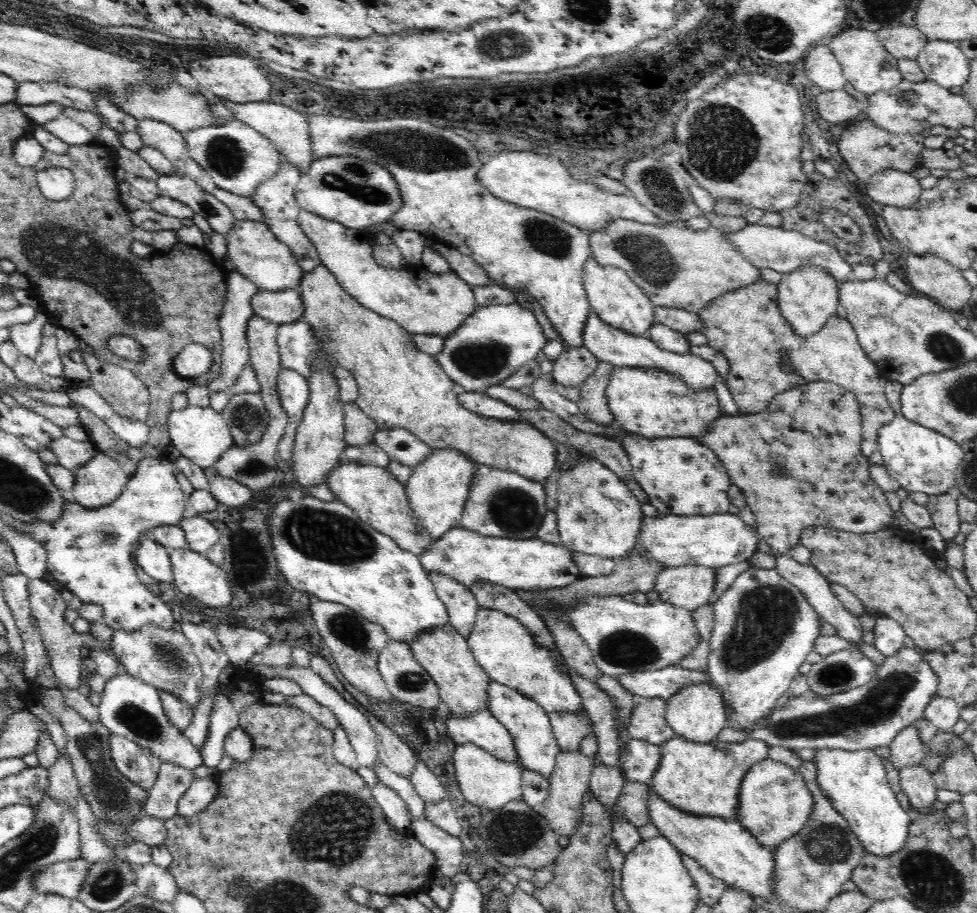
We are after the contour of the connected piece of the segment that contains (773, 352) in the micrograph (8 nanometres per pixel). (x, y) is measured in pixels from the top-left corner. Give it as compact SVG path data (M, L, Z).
M761 278L746 287L728 291L716 299L712 299L702 311L697 312L701 322L701 333L706 337L706 345L718 350L725 356L730 365L727 375L727 386L734 401L740 408L741 415L756 415L769 408L774 397L787 392L788 389L799 388L812 381L828 381L837 387L852 392L861 405L861 422L863 423L863 439L861 450L864 457L870 457L879 451L879 430L894 420L895 413L888 403L885 394L887 379L881 376L879 367L864 352L857 339L855 329L850 321L832 316L824 324L820 332L812 336L800 336L784 320L777 304L777 285L766 283Z

